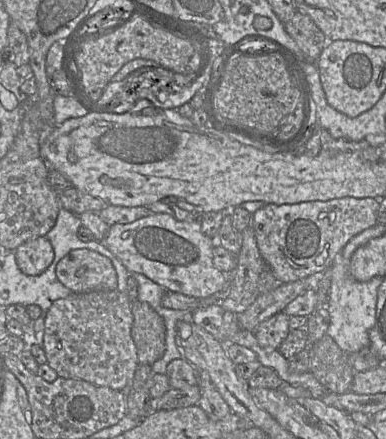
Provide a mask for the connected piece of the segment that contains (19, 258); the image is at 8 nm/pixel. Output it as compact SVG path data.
M40 236L21 244L16 250L16 261L22 273L42 274L54 260L54 249L47 236Z

